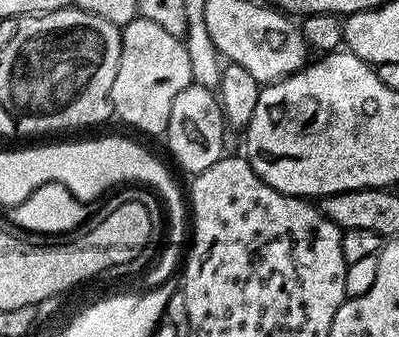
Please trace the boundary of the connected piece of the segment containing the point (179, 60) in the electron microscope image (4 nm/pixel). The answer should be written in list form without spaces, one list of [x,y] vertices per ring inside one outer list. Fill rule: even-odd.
[[[141,16],[133,18],[121,27],[122,51],[116,68],[116,80],[112,80],[110,105],[122,122],[143,130],[146,134],[165,135],[168,116],[172,116],[172,100],[193,83],[192,63],[188,58],[185,41],[172,36],[155,20]]]

